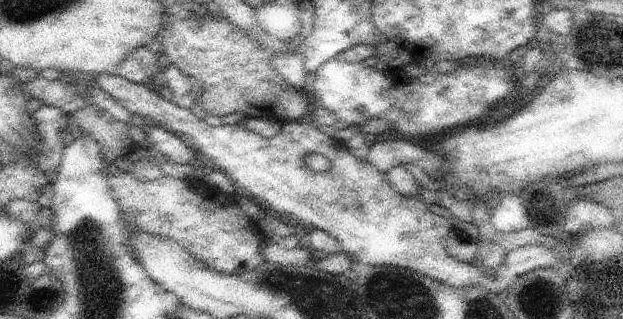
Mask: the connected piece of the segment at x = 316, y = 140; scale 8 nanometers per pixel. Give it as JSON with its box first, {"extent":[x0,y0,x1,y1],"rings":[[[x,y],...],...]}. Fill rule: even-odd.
{"extent":[93,73,507,294],"rings":[[[104,73],[93,78],[100,89],[103,89],[130,113],[138,113],[149,122],[185,138],[196,151],[201,151],[212,159],[216,168],[230,177],[242,194],[264,206],[271,216],[282,218],[284,215],[294,221],[312,225],[312,227],[333,236],[340,243],[342,250],[354,259],[355,264],[367,263],[373,266],[385,264],[416,271],[421,275],[432,277],[435,281],[459,289],[479,286],[494,294],[506,293],[507,279],[498,275],[490,275],[474,263],[460,262],[447,253],[446,235],[450,231],[453,220],[432,213],[429,209],[430,205],[426,203],[421,194],[405,198],[404,195],[396,193],[388,181],[387,173],[378,171],[368,160],[362,161],[352,155],[344,142],[328,136],[322,132],[322,129],[312,126],[310,120],[286,122],[280,133],[268,138],[238,124],[223,123],[219,126],[212,126],[195,116],[195,111],[176,105],[170,98],[160,93],[156,86],[140,85],[128,81],[120,74]],[[306,152],[320,153],[320,155],[326,156],[331,163],[330,169],[324,172],[314,171],[306,163],[304,157]]]}

